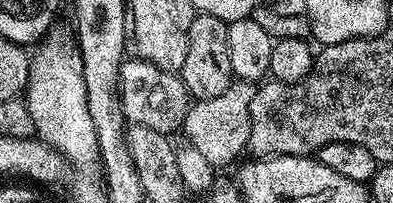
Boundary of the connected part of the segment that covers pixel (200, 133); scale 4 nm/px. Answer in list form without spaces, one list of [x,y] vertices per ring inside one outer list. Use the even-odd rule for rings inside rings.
[[[235,80],[228,92],[203,98],[191,105],[184,127],[185,141],[199,149],[207,157],[208,164],[222,168],[229,162],[237,163],[243,157],[242,150],[244,154],[250,145],[250,109],[255,89],[255,83]]]

